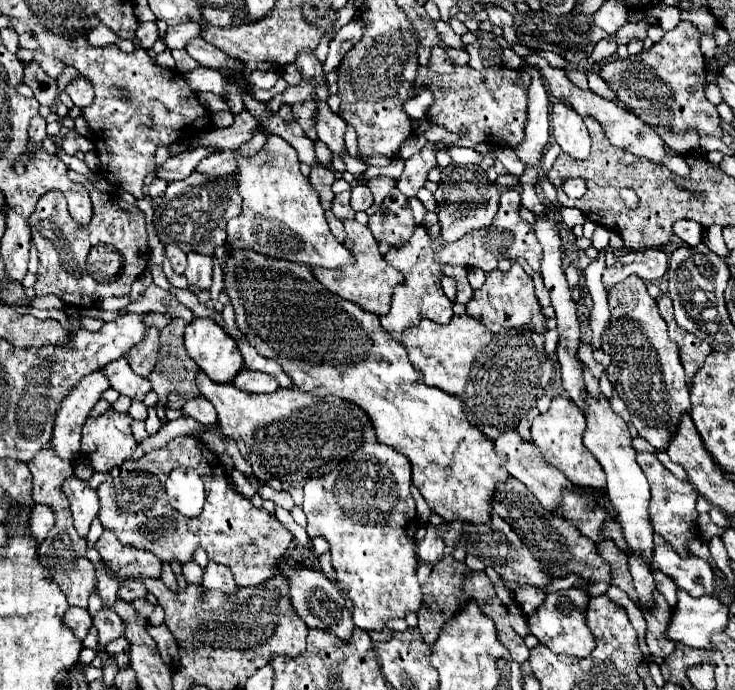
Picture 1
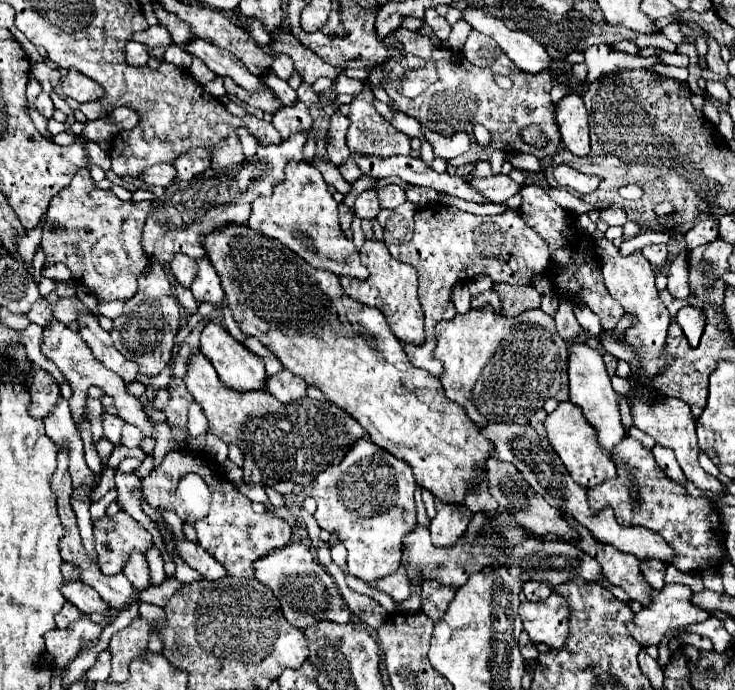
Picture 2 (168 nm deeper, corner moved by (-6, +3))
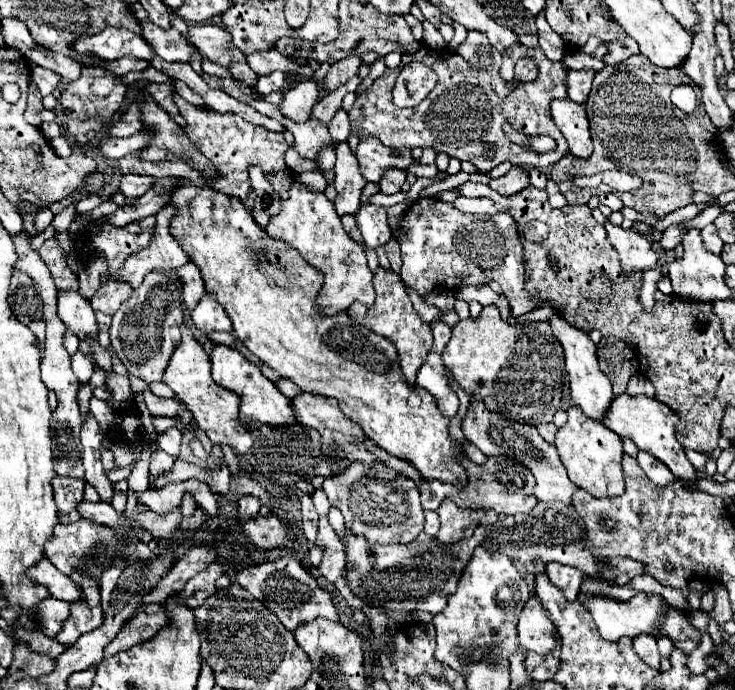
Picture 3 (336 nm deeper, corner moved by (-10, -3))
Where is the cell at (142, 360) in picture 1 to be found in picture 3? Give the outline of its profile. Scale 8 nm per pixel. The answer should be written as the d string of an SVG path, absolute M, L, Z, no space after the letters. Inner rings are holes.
M150 271L142 285L134 289L126 303L114 313L110 325L112 347L130 375L148 385L162 379L162 371L166 369L174 347L180 343L182 319L182 285L178 275L174 271Z

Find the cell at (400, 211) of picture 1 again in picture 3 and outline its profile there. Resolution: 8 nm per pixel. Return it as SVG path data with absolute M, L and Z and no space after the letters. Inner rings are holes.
M390 167L390 171L386 171L386 175L380 179L380 189L382 193L398 193L404 181L406 181L406 171Z

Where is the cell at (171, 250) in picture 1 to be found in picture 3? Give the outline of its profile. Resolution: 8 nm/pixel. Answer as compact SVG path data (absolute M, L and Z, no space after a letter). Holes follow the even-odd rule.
M186 263L176 269L180 279L182 279L182 297L186 303L188 311L194 311L194 307L200 303L204 297L204 281L200 277L200 269L194 263Z

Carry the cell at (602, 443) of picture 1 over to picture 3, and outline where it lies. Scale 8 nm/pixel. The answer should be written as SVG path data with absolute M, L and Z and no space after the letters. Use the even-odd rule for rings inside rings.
M558 313L552 315L548 323L552 327L552 333L560 341L560 345L564 347L564 361L566 361L566 371L568 371L568 379L570 379L570 395L572 395L574 405L578 405L584 411L584 415L590 415L592 419L600 421L606 415L610 401L614 399L614 393L612 393L612 385L610 385L608 377L598 367L596 345L592 343L592 339L588 337L586 331L572 327Z

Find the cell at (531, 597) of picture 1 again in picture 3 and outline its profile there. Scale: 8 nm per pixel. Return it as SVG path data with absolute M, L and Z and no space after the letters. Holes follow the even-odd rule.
M548 563L546 565L546 573L550 577L550 581L560 589L564 591L564 595L570 599L570 603L576 599L578 595L578 589L582 585L582 579L584 579L584 573L578 571L576 567L570 567L570 565L562 565L562 563Z

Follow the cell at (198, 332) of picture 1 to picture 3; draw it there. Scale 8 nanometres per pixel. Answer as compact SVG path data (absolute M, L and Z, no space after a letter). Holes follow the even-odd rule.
M216 345L212 351L212 377L214 381L236 393L240 397L240 421L244 427L248 429L258 429L262 425L270 425L270 427L282 427L282 425L294 425L296 423L296 413L292 407L292 401L288 397L284 397L278 387L268 381L262 371L250 363L242 353L238 353L232 347L226 345Z

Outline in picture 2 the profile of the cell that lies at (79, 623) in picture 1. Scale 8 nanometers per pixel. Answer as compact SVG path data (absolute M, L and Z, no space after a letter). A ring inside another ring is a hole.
M66 603L56 617L56 625L58 625L58 629L68 629L74 621L78 621L78 617L84 617L84 613L76 605Z

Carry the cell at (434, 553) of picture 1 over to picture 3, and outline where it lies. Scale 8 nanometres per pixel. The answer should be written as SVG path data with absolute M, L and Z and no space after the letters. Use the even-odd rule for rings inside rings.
M444 499L438 509L438 515L442 521L442 527L436 537L440 543L452 545L452 543L458 543L460 539L472 537L474 529L480 525L480 519L484 517L484 511L482 509L478 511L462 509L454 501Z

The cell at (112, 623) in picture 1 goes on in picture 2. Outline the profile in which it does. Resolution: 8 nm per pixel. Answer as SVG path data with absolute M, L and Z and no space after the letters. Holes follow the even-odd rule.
M66 581L64 587L62 587L62 593L66 595L66 599L76 605L80 611L84 611L86 615L92 615L92 613L100 613L104 615L106 619L112 619L112 609L110 605L92 589L88 587L86 583L82 581Z

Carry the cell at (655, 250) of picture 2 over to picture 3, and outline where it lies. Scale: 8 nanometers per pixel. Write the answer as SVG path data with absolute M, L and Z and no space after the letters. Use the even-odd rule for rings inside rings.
M670 225L668 229L664 229L662 233L662 239L660 239L660 245L664 249L674 249L682 239L682 229L678 225Z

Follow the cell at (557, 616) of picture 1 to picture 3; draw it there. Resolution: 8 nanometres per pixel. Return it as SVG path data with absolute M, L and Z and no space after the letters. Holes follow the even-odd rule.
M536 597L528 599L528 603L524 605L524 609L518 617L516 629L518 629L520 647L526 649L526 651L546 655L556 645L556 639L554 639L556 627L546 617L546 611L544 611L542 603Z

